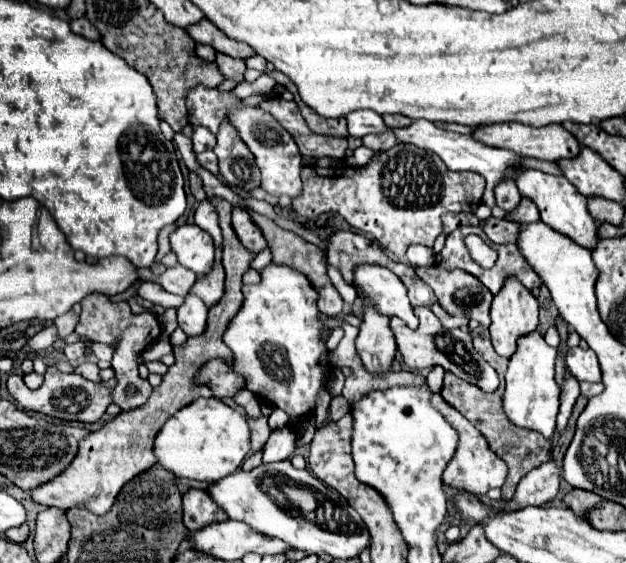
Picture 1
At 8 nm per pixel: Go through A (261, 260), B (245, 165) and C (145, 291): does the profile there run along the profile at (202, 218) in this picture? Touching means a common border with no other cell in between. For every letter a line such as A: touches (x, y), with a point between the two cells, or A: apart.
A: apart
B: apart
C: apart

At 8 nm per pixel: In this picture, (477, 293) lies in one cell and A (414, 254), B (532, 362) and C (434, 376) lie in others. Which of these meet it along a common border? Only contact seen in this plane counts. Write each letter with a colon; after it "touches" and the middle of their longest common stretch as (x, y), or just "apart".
A: touches (424, 266)
B: apart
C: apart

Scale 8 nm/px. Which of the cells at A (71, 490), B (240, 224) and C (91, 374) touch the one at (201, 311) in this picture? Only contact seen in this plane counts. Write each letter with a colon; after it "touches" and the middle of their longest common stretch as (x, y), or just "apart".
A: touches (205, 326)
B: apart
C: apart

